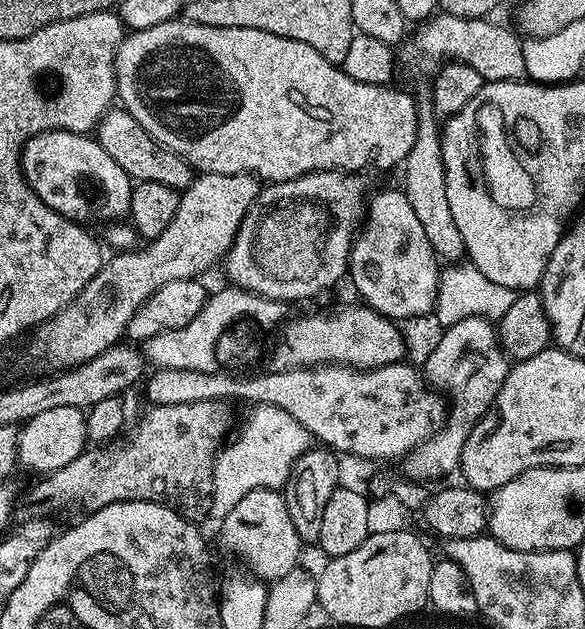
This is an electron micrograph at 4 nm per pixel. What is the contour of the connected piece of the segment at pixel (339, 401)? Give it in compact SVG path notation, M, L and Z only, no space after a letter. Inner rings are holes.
M407 361L379 366L373 370L355 370L352 366L310 366L299 370L269 371L268 374L256 374L253 378L237 376L232 372L207 374L170 368L149 373L148 402L153 406L170 404L190 404L202 400L233 400L252 402L256 406L273 406L290 412L306 432L310 432L317 443L337 455L353 454L356 458L396 458L403 460L415 446L422 444L444 425L446 402L439 393L428 385L423 373Z

